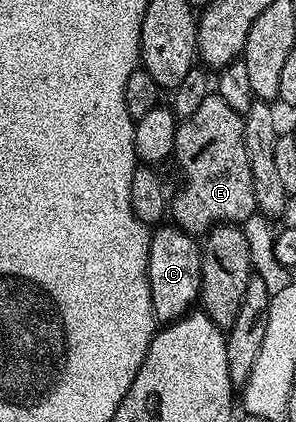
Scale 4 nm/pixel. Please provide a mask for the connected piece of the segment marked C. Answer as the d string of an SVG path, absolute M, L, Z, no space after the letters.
M162 224L150 235L148 248L148 288L152 292L152 308L159 323L169 324L191 313L190 306L202 293L202 247L199 239L179 226Z

